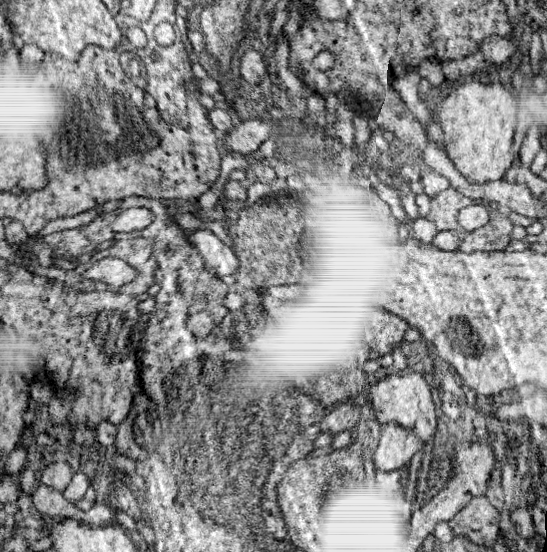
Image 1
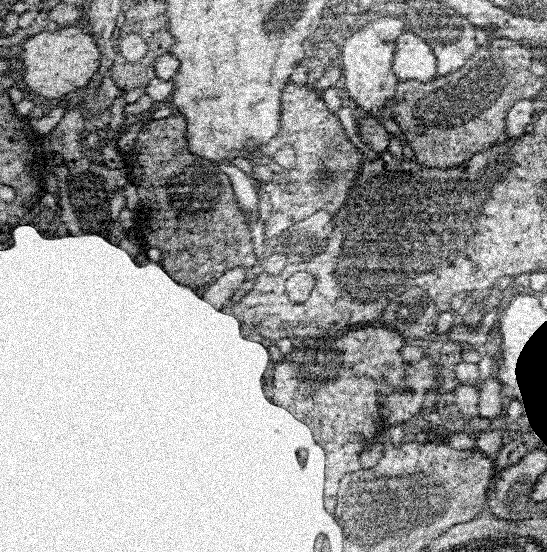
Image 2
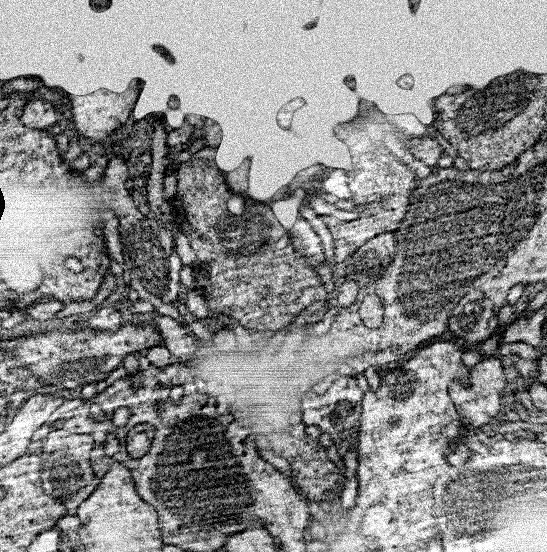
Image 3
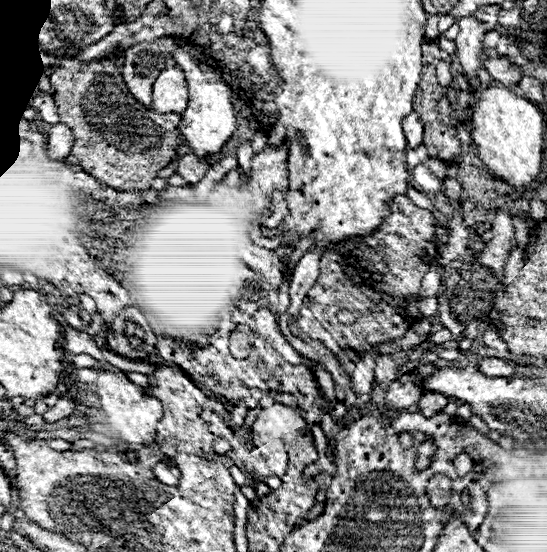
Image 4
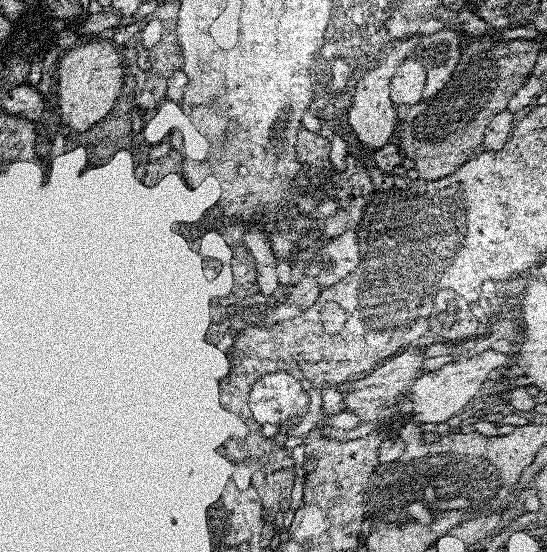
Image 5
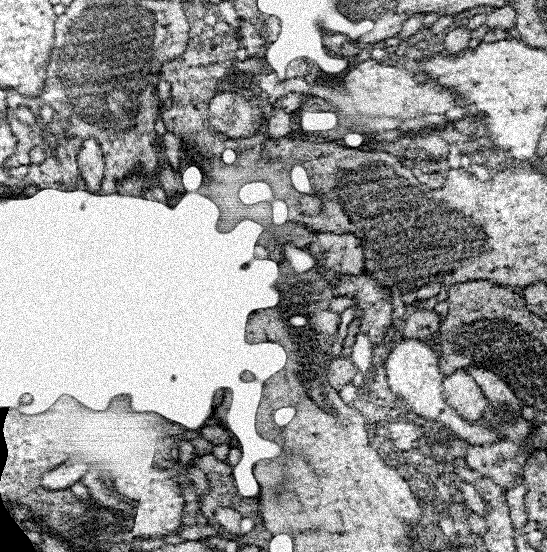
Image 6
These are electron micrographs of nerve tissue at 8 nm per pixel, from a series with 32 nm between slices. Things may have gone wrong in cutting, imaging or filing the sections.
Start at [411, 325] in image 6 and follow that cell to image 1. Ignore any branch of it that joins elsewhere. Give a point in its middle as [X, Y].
[346, 417]

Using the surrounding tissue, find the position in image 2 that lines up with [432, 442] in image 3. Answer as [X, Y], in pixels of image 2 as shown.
[346, 436]

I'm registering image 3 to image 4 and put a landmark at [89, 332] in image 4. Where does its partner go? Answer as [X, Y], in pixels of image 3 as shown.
[515, 318]

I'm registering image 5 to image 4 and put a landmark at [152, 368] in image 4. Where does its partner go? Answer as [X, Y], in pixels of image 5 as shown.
[430, 349]

